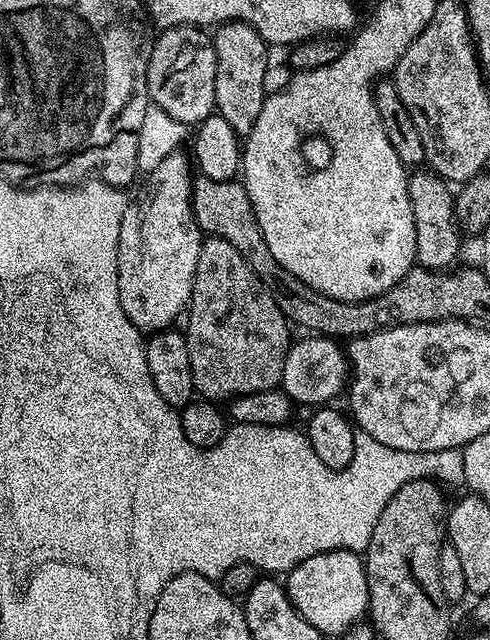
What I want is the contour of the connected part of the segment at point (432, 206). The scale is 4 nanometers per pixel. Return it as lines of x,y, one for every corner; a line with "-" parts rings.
430,169
416,170
407,180
407,188
413,209
415,258
418,266
426,267
428,271
450,268
454,264
451,262
459,255
459,237
461,238
461,230
455,219
455,195
452,188
443,176
436,175

